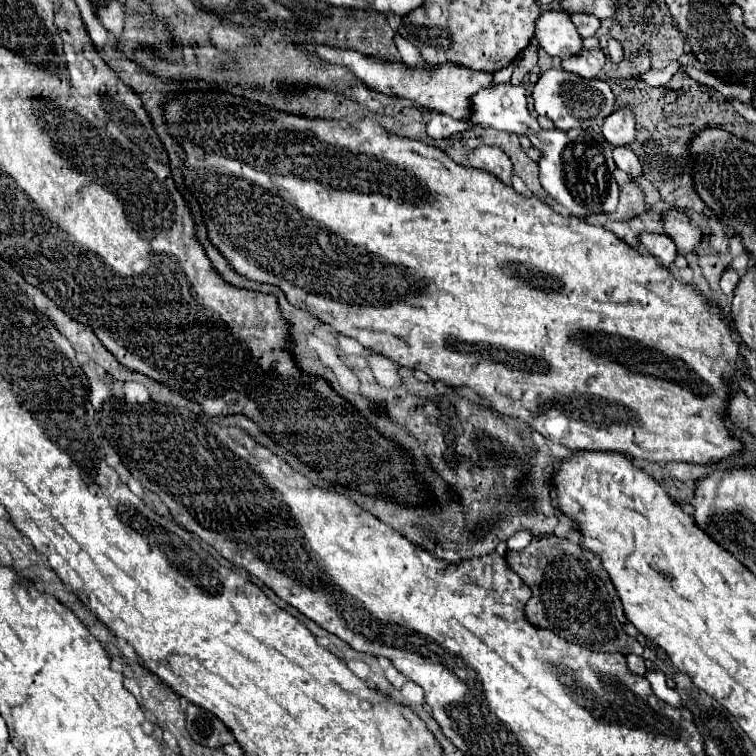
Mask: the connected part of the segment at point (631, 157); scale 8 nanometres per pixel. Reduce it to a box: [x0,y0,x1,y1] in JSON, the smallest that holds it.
[613,147,643,177]

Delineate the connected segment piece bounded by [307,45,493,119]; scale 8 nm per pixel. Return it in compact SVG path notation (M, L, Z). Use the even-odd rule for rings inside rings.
M309 45L309 51L319 53L319 57L323 61L329 63L341 63L347 69L351 69L359 79L363 79L367 83L369 89L385 93L385 95L397 95L403 99L409 99L429 111L437 111L437 113L447 113L451 117L457 119L467 119L471 113L469 101L471 95L477 89L483 87L491 87L491 73L485 71L473 71L461 65L453 65L453 63L445 63L445 65L437 65L433 71L427 69L419 69L419 67L409 67L409 65L399 65L399 63L389 63L389 61L373 61L371 57L365 57L357 51L345 51L345 49L335 49L335 47L325 47L325 45Z

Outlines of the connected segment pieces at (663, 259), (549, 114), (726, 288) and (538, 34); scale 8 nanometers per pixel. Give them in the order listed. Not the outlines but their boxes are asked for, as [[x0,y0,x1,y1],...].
[[641,233,677,267],[533,69,615,129],[719,271,739,297],[535,11,581,57]]

